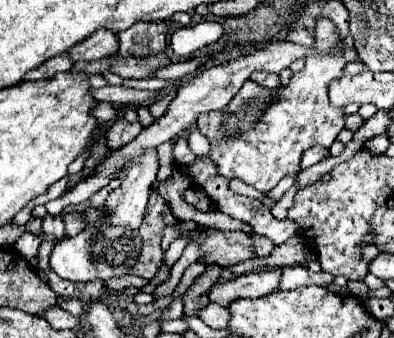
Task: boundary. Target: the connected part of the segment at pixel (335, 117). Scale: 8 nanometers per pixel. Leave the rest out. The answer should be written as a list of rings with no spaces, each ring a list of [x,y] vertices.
[[[317,18],[313,48],[319,54],[305,58],[305,68],[301,72],[295,72],[287,86],[275,90],[273,104],[265,110],[255,128],[227,138],[229,134],[223,128],[223,122],[227,118],[225,112],[217,110],[201,114],[201,118],[197,118],[199,132],[211,142],[209,160],[215,162],[221,176],[239,178],[261,192],[269,192],[279,184],[283,176],[297,176],[301,172],[299,164],[307,148],[315,144],[329,148],[335,142],[337,134],[345,128],[345,112],[343,108],[331,106],[327,90],[329,82],[341,78],[347,64],[341,54],[341,42],[343,40],[337,34],[335,24],[329,18]]]

